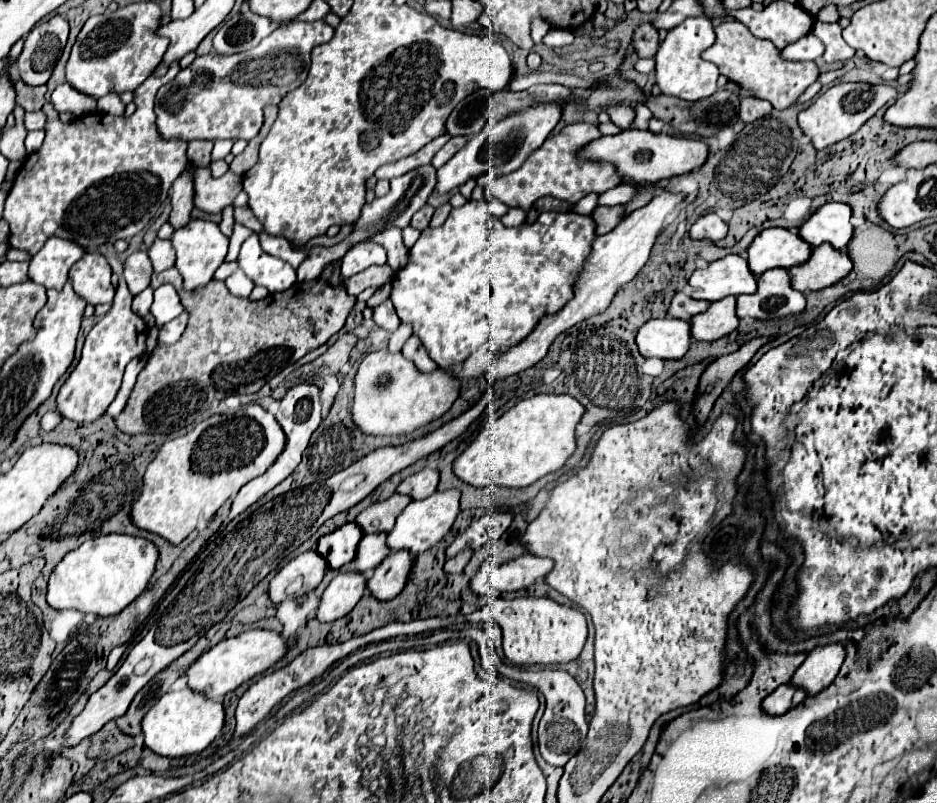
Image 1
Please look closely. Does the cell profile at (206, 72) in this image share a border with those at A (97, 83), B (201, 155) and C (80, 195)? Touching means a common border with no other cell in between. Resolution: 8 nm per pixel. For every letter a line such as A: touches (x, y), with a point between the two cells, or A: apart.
A: apart
B: touches (201, 139)
C: touches (155, 113)

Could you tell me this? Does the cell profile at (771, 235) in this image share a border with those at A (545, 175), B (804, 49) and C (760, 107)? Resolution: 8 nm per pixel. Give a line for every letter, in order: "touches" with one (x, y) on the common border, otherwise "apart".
A: apart
B: apart
C: apart

